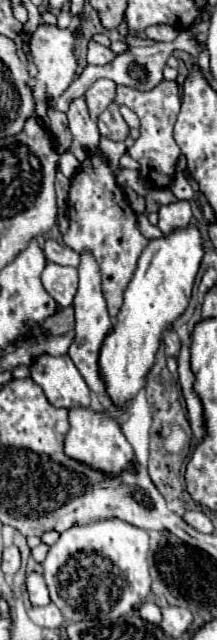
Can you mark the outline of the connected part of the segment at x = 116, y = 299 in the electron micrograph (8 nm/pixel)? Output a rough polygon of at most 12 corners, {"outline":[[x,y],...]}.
{"outline":[[101,136],[69,190],[75,252],[101,266],[111,318],[147,246],[115,182],[124,143]]}

